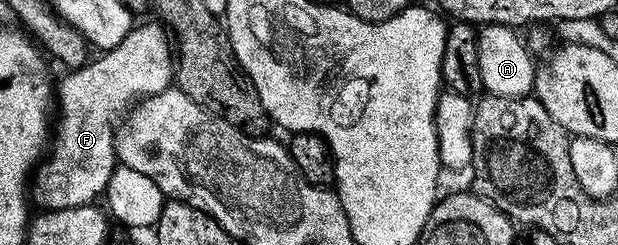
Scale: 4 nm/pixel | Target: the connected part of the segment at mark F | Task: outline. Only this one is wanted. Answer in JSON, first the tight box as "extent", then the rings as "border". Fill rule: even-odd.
{"extent":[30,22,174,210],"border":[[[151,22],[152,24],[144,24],[141,26],[133,26],[130,30],[130,34],[126,34],[126,38],[122,38],[122,42],[118,42],[118,46],[101,51],[100,56],[96,61],[93,59],[91,62],[85,63],[83,68],[77,68],[67,73],[68,77],[65,78],[61,84],[58,84],[58,112],[60,108],[60,125],[55,125],[54,128],[54,144],[56,140],[56,149],[47,153],[46,159],[35,169],[34,179],[30,184],[30,196],[33,201],[36,200],[41,205],[39,206],[44,210],[59,210],[62,208],[73,208],[74,206],[82,206],[83,204],[96,204],[97,201],[107,193],[108,183],[110,182],[110,174],[118,167],[118,161],[116,159],[116,137],[114,135],[114,129],[117,127],[118,121],[133,107],[135,98],[143,98],[146,96],[153,96],[159,92],[164,92],[174,84],[174,48],[170,43],[170,36],[167,31],[159,23]]]}

